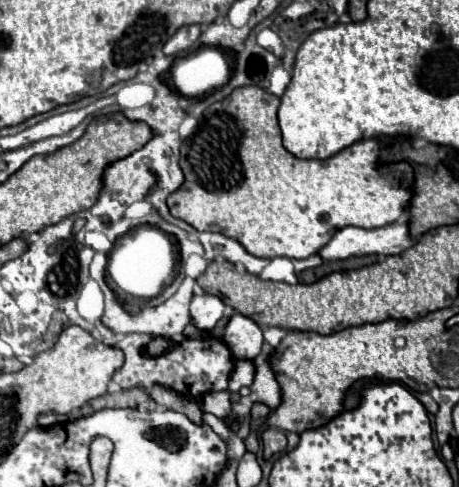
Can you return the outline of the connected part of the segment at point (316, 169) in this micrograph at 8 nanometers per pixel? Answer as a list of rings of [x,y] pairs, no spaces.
[[[249,85],[237,87],[227,99],[217,101],[203,111],[195,133],[181,145],[179,165],[185,181],[179,191],[173,191],[167,197],[167,207],[173,217],[187,221],[197,231],[223,233],[243,243],[255,257],[305,259],[317,253],[341,227],[355,225],[375,229],[405,213],[411,199],[409,185],[413,181],[413,171],[407,163],[377,167],[377,155],[387,145],[385,139],[361,139],[325,161],[297,159],[281,145],[277,109],[279,97]]]

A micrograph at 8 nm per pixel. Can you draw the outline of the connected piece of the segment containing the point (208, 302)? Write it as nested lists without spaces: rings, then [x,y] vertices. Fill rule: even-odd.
[[[209,293],[191,299],[191,321],[201,331],[211,331],[225,313],[225,303]]]

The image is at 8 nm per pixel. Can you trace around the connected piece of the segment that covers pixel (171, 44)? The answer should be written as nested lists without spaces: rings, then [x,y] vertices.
[[[189,25],[189,27],[181,27],[163,47],[165,55],[177,55],[187,51],[201,35],[201,25]]]

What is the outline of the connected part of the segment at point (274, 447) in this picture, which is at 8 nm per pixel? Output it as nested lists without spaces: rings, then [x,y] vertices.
[[[265,429],[261,433],[261,441],[263,441],[263,449],[265,449],[265,459],[269,459],[277,451],[283,451],[287,445],[285,433],[279,429]]]

